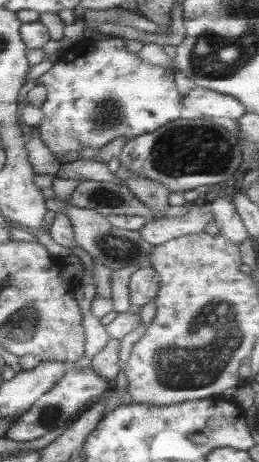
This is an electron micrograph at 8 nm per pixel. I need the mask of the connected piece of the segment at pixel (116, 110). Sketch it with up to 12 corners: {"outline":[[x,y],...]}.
{"outline":[[120,38],[35,80],[56,163],[180,119],[175,72]]}

